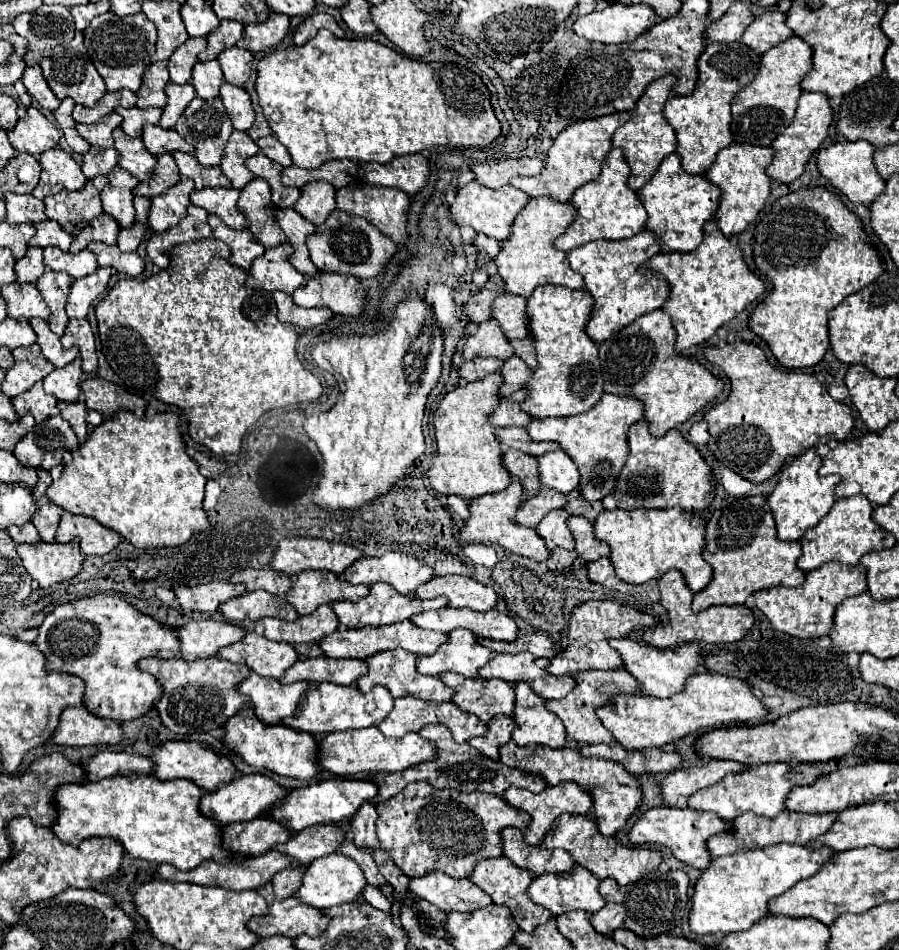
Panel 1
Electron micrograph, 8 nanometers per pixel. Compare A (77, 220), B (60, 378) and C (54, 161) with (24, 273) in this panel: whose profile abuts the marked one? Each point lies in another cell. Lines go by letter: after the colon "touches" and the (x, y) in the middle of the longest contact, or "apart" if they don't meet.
A: apart
B: apart
C: apart

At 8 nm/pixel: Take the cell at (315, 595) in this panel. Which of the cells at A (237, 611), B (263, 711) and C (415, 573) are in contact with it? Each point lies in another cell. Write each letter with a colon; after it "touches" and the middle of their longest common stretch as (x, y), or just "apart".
A: touches (291, 605)
B: apart
C: touches (345, 580)

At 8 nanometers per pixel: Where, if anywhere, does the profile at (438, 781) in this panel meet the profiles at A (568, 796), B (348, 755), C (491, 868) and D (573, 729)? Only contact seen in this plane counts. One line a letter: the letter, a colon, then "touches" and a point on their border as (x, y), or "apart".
A: touches (523, 788)
B: touches (415, 764)
C: apart
D: apart

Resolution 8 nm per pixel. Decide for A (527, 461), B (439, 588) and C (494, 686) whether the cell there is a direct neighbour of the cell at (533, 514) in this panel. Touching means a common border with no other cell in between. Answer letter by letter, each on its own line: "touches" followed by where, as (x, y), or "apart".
A: touches (534, 495)
B: apart
C: apart

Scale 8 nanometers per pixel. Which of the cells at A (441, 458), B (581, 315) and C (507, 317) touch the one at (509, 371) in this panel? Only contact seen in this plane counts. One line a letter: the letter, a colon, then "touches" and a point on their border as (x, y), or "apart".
A: touches (500, 385)
B: touches (527, 380)
C: apart

